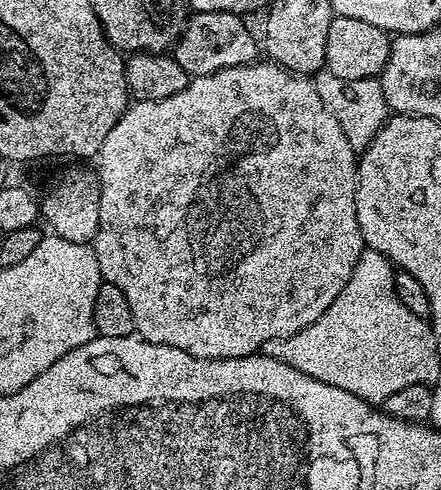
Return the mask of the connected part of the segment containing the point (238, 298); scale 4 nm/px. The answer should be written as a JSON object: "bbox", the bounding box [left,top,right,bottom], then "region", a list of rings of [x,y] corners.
{"bbox":[92,60,364,358],"region":[[[255,60],[246,66],[220,68],[220,72],[191,77],[190,83],[180,88],[176,96],[164,100],[131,101],[104,139],[96,155],[96,169],[100,180],[100,224],[92,245],[102,282],[116,284],[124,292],[132,307],[137,337],[157,346],[180,348],[180,352],[188,352],[193,358],[239,358],[256,354],[265,342],[287,338],[308,328],[344,292],[344,284],[348,284],[364,249],[354,203],[358,183],[356,151],[340,129],[340,120],[332,116],[320,92],[316,92],[313,81],[271,60]]]}

